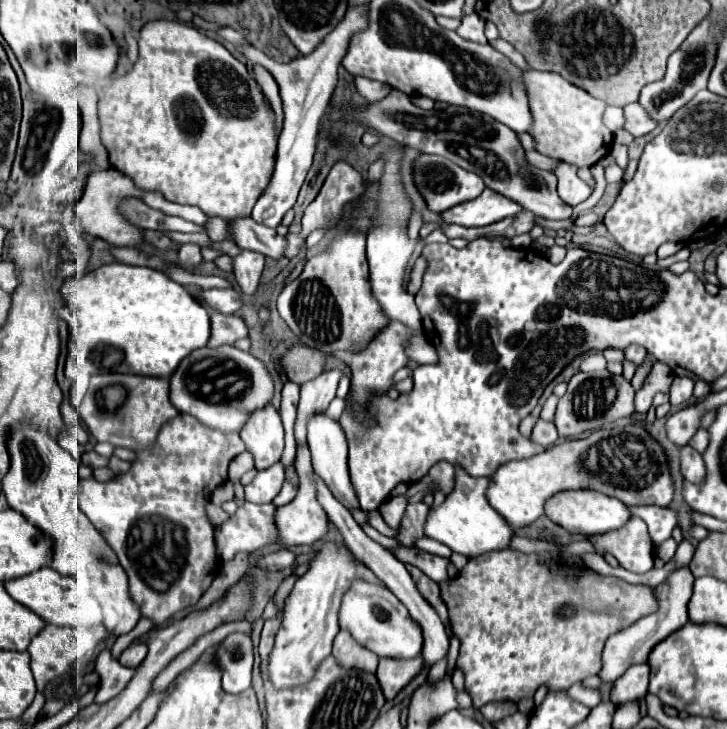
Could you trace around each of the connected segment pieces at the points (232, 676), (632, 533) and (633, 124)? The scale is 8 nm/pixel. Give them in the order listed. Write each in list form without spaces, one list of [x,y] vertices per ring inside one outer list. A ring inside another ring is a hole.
[[[244,633],[228,635],[220,645],[220,667],[224,667],[222,687],[226,693],[238,695],[252,685],[254,651],[252,639]]]
[[[632,517],[628,527],[620,531],[610,531],[608,535],[590,535],[596,551],[604,555],[606,551],[612,553],[620,567],[632,573],[648,573],[654,567],[652,559],[652,543],[648,539],[646,523],[640,517]]]
[[[640,103],[626,105],[624,113],[626,113],[626,125],[624,125],[624,129],[628,129],[634,137],[646,135],[646,133],[650,133],[650,131],[654,131],[658,127],[658,121],[652,119],[648,115],[648,111]]]

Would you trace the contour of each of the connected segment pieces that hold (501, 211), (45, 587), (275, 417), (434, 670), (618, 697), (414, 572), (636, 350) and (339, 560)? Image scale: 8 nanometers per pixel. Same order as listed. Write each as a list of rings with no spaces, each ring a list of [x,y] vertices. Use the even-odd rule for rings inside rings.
[[[484,189],[482,195],[476,197],[472,203],[462,203],[460,207],[450,207],[448,211],[444,211],[442,219],[444,223],[456,223],[464,227],[484,227],[506,217],[518,215],[520,211],[522,207],[516,201],[496,191]]]
[[[42,567],[36,573],[24,575],[22,579],[12,579],[4,583],[6,591],[22,605],[28,605],[34,613],[38,613],[46,623],[62,625],[62,627],[92,627],[102,623],[102,607],[94,597],[80,587],[74,577],[60,575],[52,567]]]
[[[268,405],[264,411],[256,411],[252,419],[240,431],[246,451],[252,453],[256,469],[268,469],[278,463],[284,451],[284,429],[278,411]]]
[[[447,657],[440,660],[436,665],[430,668],[428,681],[433,684],[438,682],[445,674],[447,670]]]
[[[640,663],[632,665],[618,681],[614,681],[612,689],[612,703],[620,705],[626,701],[638,701],[648,693],[648,679],[650,679],[650,665]]]
[[[406,565],[408,567],[408,571],[410,571],[410,575],[412,575],[412,579],[414,579],[414,583],[416,583],[416,589],[420,591],[420,595],[436,609],[436,613],[440,615],[440,619],[446,623],[446,627],[448,627],[448,611],[446,611],[446,605],[444,605],[444,601],[442,601],[442,597],[440,597],[440,589],[438,589],[438,583],[434,583],[430,577],[426,577],[418,567],[414,567],[414,565]]]
[[[630,347],[624,355],[626,355],[626,359],[628,359],[630,363],[634,363],[636,367],[642,367],[644,361],[646,361],[646,351],[644,351],[644,347]]]
[[[324,541],[320,551],[310,559],[310,569],[294,583],[294,589],[286,599],[282,627],[270,655],[268,675],[272,675],[274,687],[294,687],[308,681],[320,661],[330,655],[334,635],[340,631],[338,611],[342,597],[356,579],[368,583],[378,581],[368,567],[356,561],[354,553],[344,543]]]

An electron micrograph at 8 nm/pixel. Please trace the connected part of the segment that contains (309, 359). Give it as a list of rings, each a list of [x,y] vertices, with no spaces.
[[[292,347],[284,359],[282,359],[282,373],[286,373],[286,377],[298,385],[314,379],[316,375],[320,375],[324,363],[324,357],[316,351],[304,349],[304,347]]]

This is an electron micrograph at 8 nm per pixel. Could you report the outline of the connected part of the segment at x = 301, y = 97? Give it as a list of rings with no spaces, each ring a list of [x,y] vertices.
[[[368,3],[364,5],[352,5],[348,7],[344,19],[336,25],[332,33],[324,37],[324,41],[310,53],[310,55],[300,55],[298,59],[290,63],[276,63],[274,59],[268,59],[262,51],[258,51],[252,45],[240,45],[236,47],[248,61],[264,65],[276,79],[280,87],[280,97],[284,103],[284,127],[278,139],[278,155],[276,155],[276,169],[274,175],[256,201],[252,209],[252,219],[256,223],[262,223],[266,227],[276,228],[280,225],[282,217],[286,211],[296,203],[298,191],[306,179],[306,173],[312,165],[314,149],[316,149],[316,137],[318,137],[318,123],[324,111],[328,109],[330,95],[336,87],[336,77],[338,77],[338,67],[348,51],[352,35],[364,31],[368,27]]]

